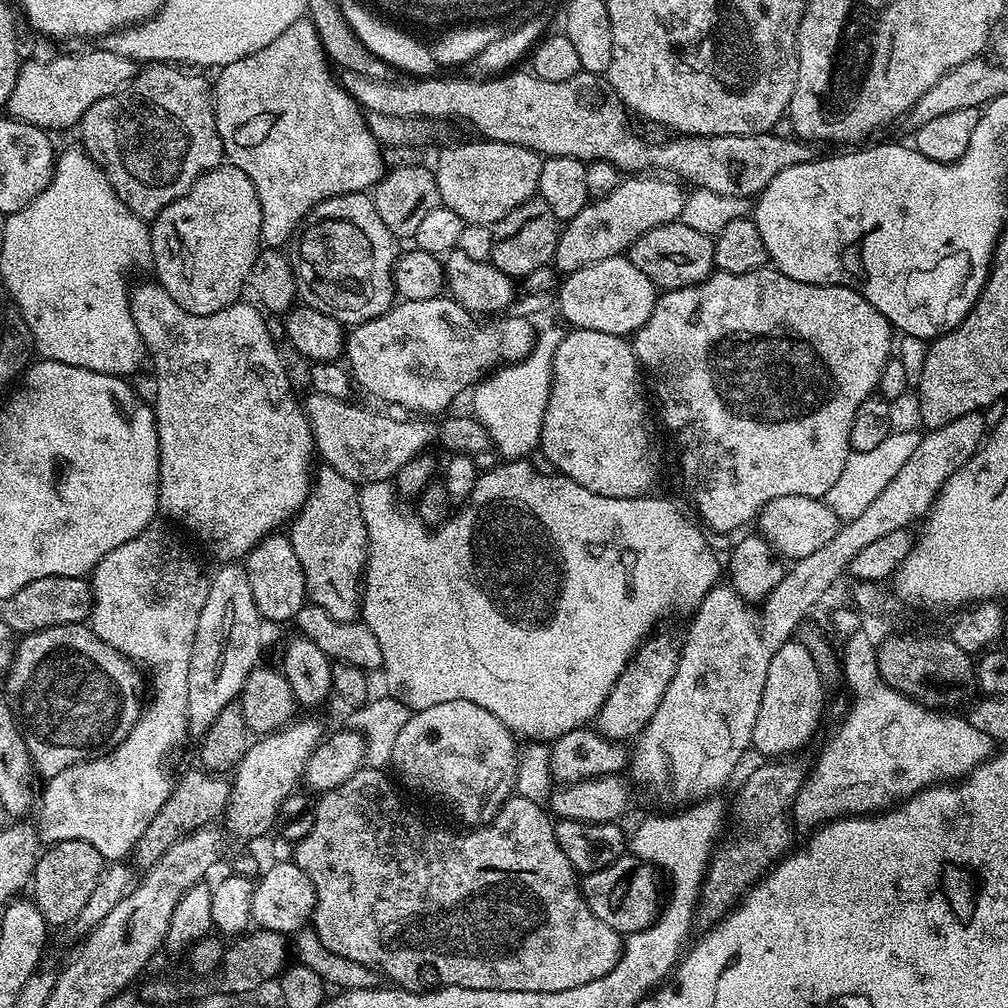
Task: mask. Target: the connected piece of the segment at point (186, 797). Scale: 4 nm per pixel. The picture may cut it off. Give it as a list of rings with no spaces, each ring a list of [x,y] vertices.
[[[196,766],[193,772],[185,774],[181,780],[177,779],[172,786],[172,792],[162,802],[162,810],[154,814],[154,819],[150,821],[150,826],[142,830],[142,838],[138,838],[134,849],[136,856],[135,867],[140,870],[147,870],[174,842],[178,842],[184,836],[191,834],[199,828],[207,828],[213,822],[219,821],[223,817],[224,809],[228,807],[228,790],[230,784],[223,775],[205,770]]]

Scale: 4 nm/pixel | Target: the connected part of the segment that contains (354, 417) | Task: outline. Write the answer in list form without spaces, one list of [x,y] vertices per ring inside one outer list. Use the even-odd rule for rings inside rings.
[[[312,390],[308,397],[303,397],[304,416],[312,431],[314,452],[320,456],[327,467],[338,470],[342,478],[357,486],[391,481],[396,472],[401,470],[415,456],[431,449],[436,436],[448,454],[463,454],[475,457],[476,452],[489,451],[488,432],[471,414],[465,416],[449,415],[437,430],[428,418],[408,418],[395,420],[392,416],[379,416],[376,412],[367,412],[356,404],[348,404],[347,399],[330,398],[326,394]]]

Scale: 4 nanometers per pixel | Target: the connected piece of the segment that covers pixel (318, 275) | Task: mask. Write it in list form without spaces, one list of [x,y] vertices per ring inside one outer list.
[[[351,192],[318,202],[300,221],[286,252],[292,263],[299,299],[307,307],[334,318],[341,326],[355,326],[386,314],[394,303],[392,267],[398,255],[396,244],[397,236],[390,234],[386,222],[378,218],[378,210],[368,192]]]

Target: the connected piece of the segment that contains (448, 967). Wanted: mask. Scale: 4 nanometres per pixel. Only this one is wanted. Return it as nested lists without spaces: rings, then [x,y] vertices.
[[[362,766],[354,774],[350,774],[350,778],[346,778],[346,782],[342,782],[342,786],[334,786],[329,792],[323,793],[315,801],[314,807],[314,826],[310,826],[310,834],[306,834],[302,839],[295,841],[296,856],[294,855],[295,864],[304,871],[306,878],[310,878],[310,882],[314,886],[314,894],[316,895],[316,905],[312,911],[312,919],[310,921],[311,931],[318,934],[318,938],[322,942],[322,946],[326,946],[326,950],[330,950],[334,954],[342,954],[342,958],[350,958],[350,962],[358,962],[367,968],[376,969],[381,977],[384,976],[385,981],[391,982],[397,988],[405,988],[408,992],[426,992],[437,987],[440,979],[441,985],[449,988],[469,988],[470,990],[506,990],[507,992],[561,992],[562,990],[574,990],[578,986],[586,986],[586,982],[594,982],[594,978],[602,978],[614,970],[614,966],[620,957],[620,949],[622,947],[621,933],[614,931],[610,926],[606,926],[606,922],[602,922],[602,918],[594,918],[594,914],[590,910],[590,906],[584,901],[584,893],[581,885],[578,883],[578,873],[575,868],[570,866],[570,858],[566,858],[566,854],[562,854],[562,846],[558,846],[558,838],[556,837],[556,825],[553,817],[547,811],[543,812],[537,801],[526,798],[519,794],[513,794],[508,797],[503,805],[496,811],[496,816],[489,820],[483,826],[473,827],[468,833],[447,832],[444,828],[431,828],[424,820],[416,820],[416,816],[410,809],[404,808],[404,800],[400,797],[398,789],[392,785],[392,780],[387,776],[387,771],[379,768],[369,768]]]

